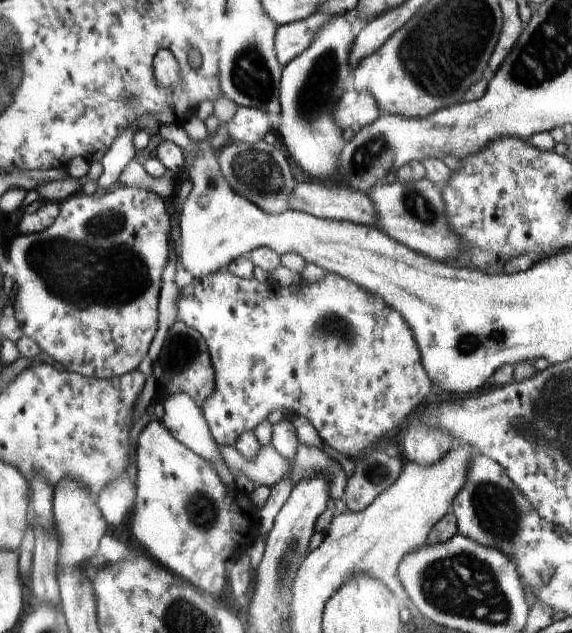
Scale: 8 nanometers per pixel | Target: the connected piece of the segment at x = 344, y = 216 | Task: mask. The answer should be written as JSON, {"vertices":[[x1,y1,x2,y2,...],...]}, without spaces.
{"vertices":[[318,181,297,183,288,197,288,210,301,211,314,217,329,220,351,221,367,226,378,225,376,223,376,209,365,192,356,189,341,187,340,185,324,185]]}

